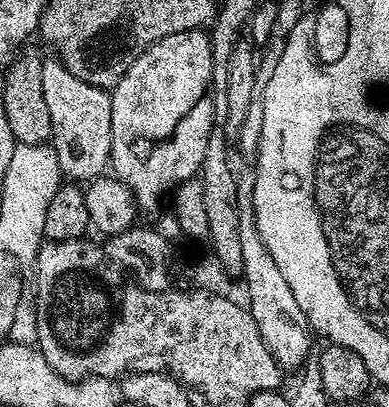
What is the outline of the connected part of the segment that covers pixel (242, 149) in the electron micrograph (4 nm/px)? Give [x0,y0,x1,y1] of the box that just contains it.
[227,82,310,372]

